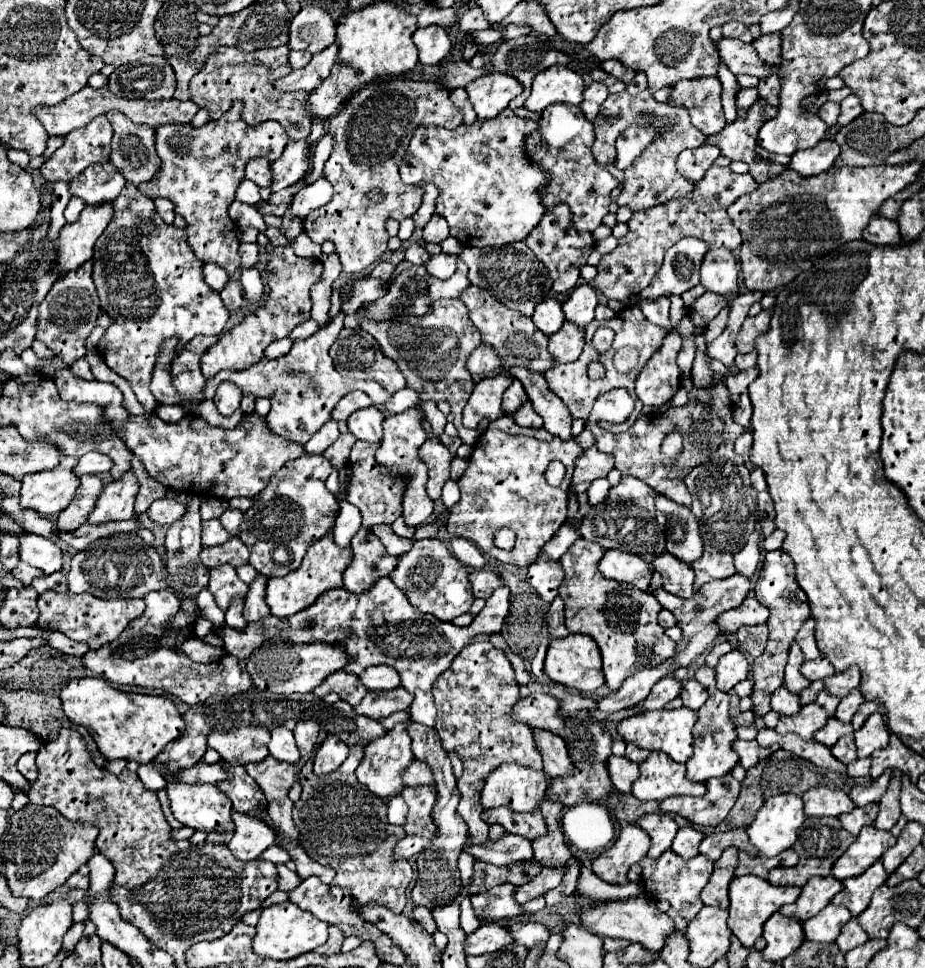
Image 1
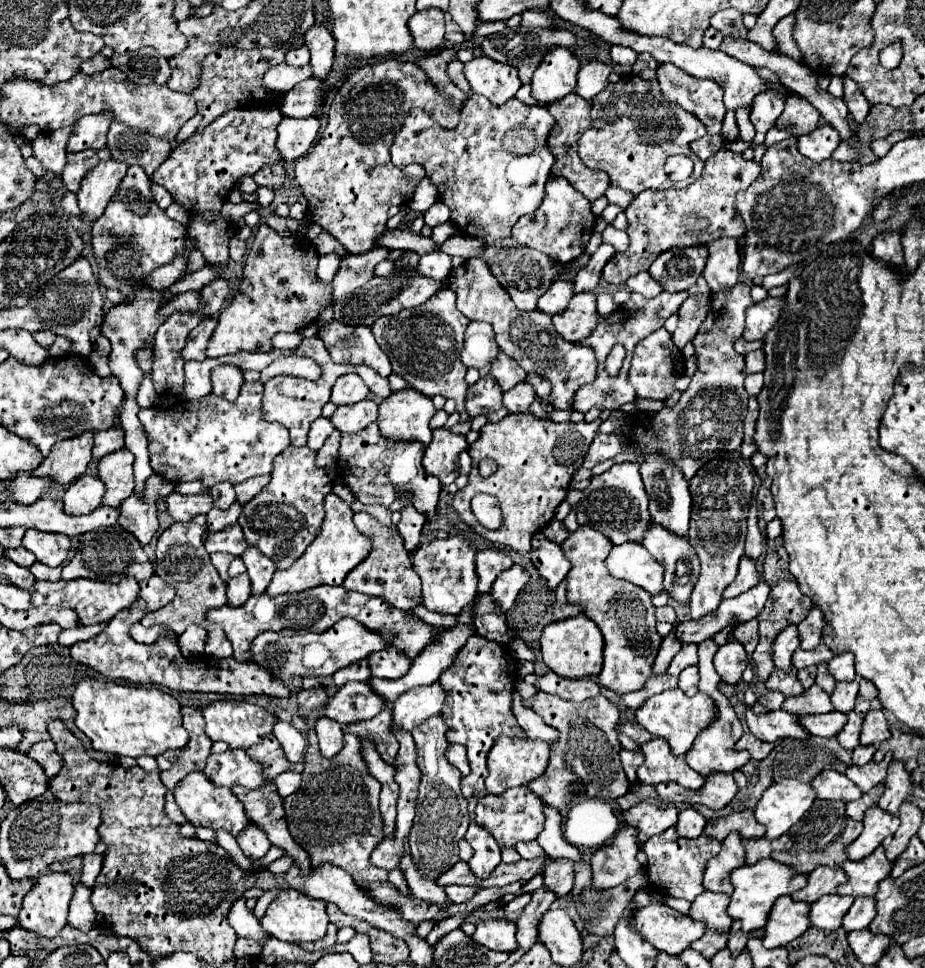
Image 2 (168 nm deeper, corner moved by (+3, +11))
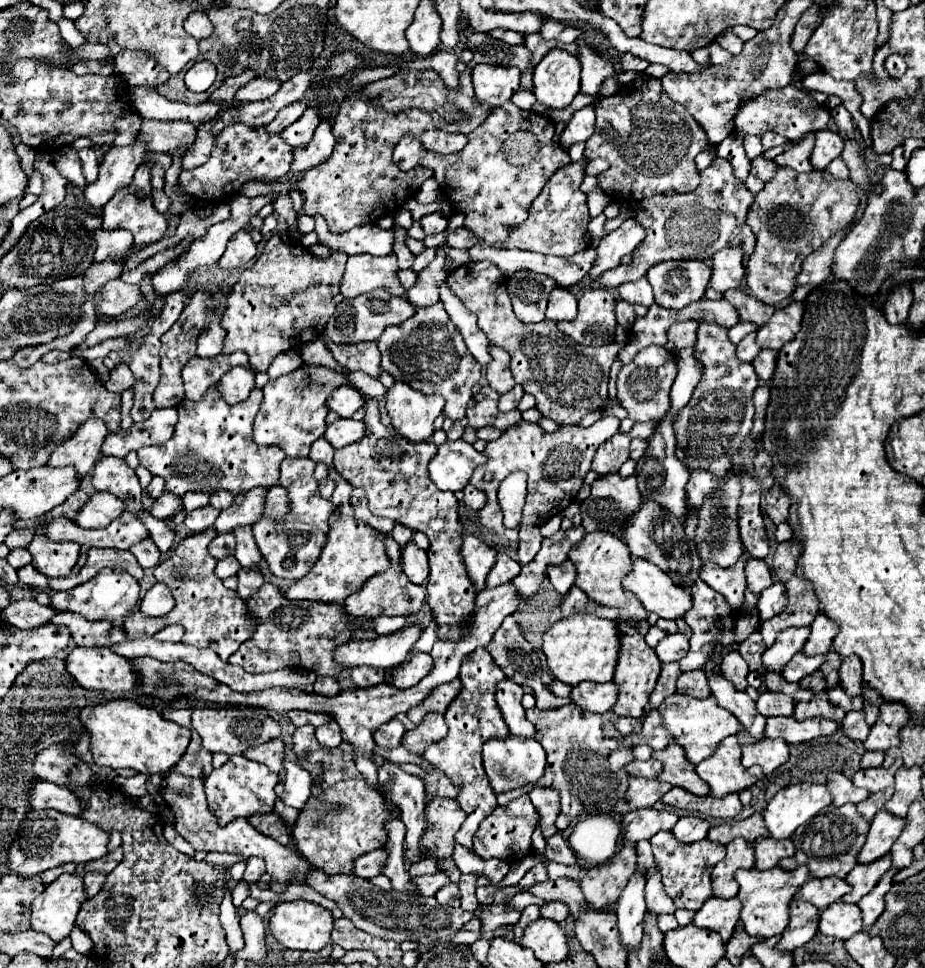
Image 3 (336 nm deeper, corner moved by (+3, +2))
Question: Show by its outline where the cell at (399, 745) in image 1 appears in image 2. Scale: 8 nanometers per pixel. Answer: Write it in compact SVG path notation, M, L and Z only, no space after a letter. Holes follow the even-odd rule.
M439 682L425 688L415 688L413 692L405 692L393 702L393 724L409 732L423 720L441 714L443 702L445 690Z

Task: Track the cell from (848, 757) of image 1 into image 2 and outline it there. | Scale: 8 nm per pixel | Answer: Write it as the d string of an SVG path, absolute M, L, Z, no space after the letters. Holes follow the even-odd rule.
M853 710L847 714L847 724L843 726L843 730L837 734L839 738L839 744L847 750L855 750L859 746L859 734L861 734L861 716L857 716Z

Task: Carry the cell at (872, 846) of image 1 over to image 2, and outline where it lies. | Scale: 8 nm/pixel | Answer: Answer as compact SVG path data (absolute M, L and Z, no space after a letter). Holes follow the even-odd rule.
M873 806L867 810L863 824L865 828L861 836L851 844L851 848L847 848L849 860L861 860L869 856L877 846L881 846L881 842L899 828L899 816L893 816L879 806Z

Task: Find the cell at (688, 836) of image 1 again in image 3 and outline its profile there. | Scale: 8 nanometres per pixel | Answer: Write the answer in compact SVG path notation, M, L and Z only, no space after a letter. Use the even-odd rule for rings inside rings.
M689 815L689 817L681 817L681 819L677 821L677 825L673 827L673 835L675 835L681 843L695 843L695 841L705 839L709 827L711 827L711 825L709 825L707 819Z

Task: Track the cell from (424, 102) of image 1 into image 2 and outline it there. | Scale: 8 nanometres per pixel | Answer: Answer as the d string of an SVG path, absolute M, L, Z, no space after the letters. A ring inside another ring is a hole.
M383 60L361 66L337 90L321 140L295 164L295 180L309 202L307 220L333 234L349 254L373 248L377 236L385 232L387 210L407 204L417 182L425 178L421 164L397 168L389 158L393 138L413 106L431 106L433 120L445 130L459 124L459 112L445 104L441 92L415 64Z

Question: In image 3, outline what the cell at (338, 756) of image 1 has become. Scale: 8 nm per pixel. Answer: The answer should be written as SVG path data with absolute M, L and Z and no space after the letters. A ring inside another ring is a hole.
M333 721L329 725L323 725L317 729L317 741L325 747L325 749L335 749L343 739L341 739L341 729L339 725Z

